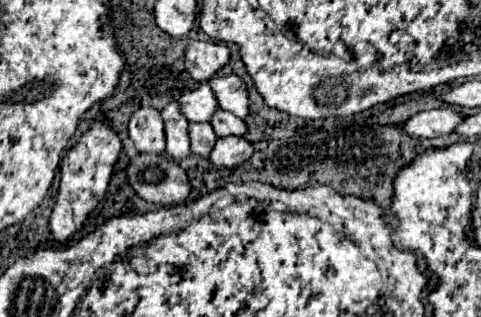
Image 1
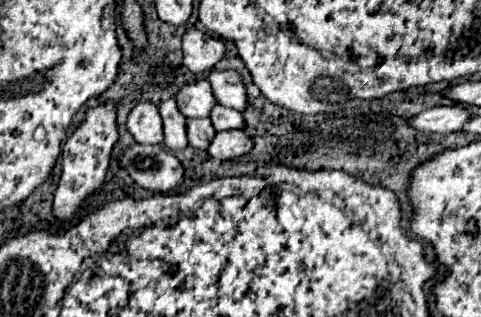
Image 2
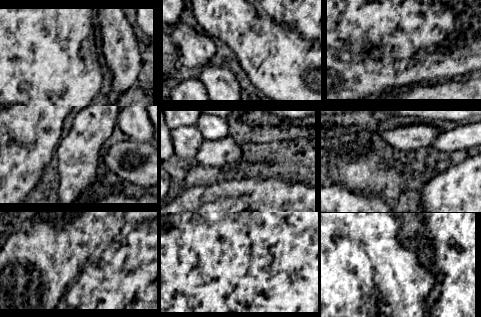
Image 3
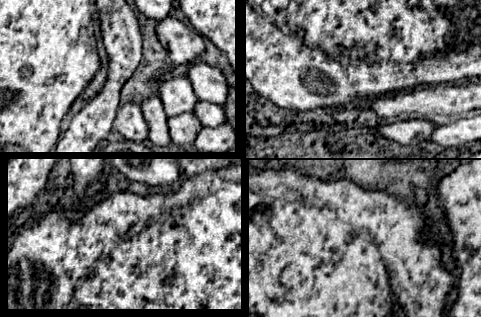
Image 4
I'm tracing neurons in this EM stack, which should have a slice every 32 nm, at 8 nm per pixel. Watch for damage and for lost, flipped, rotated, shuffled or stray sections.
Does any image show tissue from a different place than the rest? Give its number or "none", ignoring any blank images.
none

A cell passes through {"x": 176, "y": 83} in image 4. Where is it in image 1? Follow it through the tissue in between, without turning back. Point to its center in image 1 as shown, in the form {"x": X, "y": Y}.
{"x": 198, "y": 106}

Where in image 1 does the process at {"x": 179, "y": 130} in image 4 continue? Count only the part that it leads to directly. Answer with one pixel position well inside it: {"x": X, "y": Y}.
{"x": 202, "y": 136}

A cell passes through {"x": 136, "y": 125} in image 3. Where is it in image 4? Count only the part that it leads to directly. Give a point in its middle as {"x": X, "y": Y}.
{"x": 129, "y": 122}

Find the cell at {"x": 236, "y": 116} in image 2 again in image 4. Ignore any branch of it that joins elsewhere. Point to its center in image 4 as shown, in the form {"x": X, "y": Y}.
{"x": 210, "y": 115}

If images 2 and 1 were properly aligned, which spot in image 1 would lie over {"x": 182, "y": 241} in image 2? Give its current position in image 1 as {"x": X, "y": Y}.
{"x": 188, "y": 247}

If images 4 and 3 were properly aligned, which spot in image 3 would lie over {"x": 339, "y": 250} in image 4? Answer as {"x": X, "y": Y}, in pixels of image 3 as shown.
{"x": 325, "y": 250}

